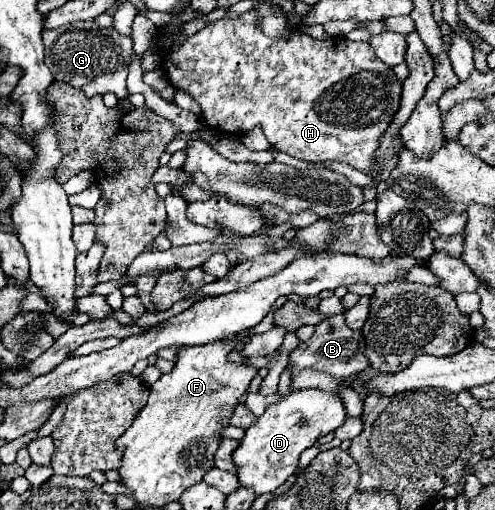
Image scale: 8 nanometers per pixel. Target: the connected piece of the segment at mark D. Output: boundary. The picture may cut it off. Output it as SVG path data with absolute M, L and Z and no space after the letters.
M298 390L290 392L284 400L270 404L266 412L250 426L234 450L234 466L238 468L238 486L254 488L256 494L274 492L286 482L290 474L298 468L300 454L314 446L320 436L334 432L346 420L344 406L334 392L324 390Z

